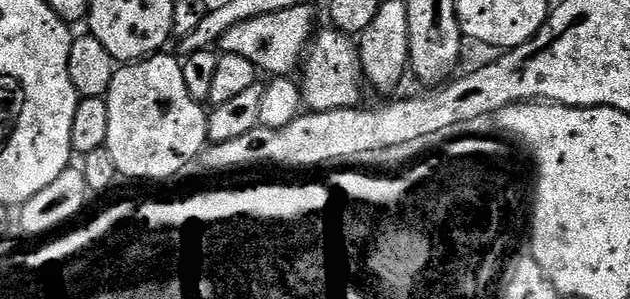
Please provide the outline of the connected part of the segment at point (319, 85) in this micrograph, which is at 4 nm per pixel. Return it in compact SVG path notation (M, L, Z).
M321 30L313 38L302 60L302 103L305 108L313 111L333 111L357 106L361 102L360 90L366 87L357 44L342 31L327 30Z

